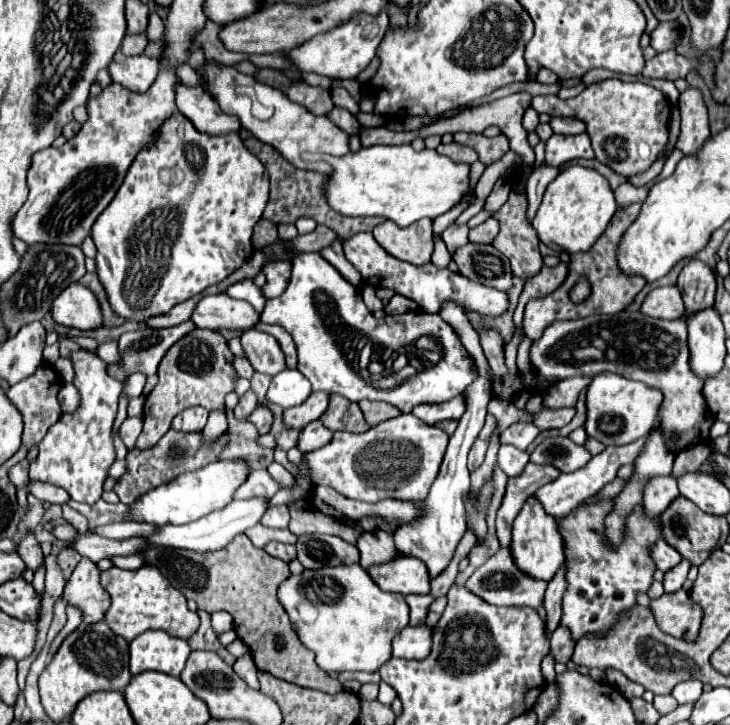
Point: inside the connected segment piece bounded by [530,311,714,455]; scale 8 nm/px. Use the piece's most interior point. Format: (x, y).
(632, 345)

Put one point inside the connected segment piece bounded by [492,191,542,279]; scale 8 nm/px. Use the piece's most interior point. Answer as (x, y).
(517, 240)

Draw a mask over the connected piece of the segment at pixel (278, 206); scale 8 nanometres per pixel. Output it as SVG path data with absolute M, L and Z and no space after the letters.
M248 137L244 141L244 145L246 145L246 149L250 149L250 153L254 153L262 161L262 165L266 167L266 171L270 175L270 201L262 215L262 217L268 217L268 221L272 221L276 225L278 223L294 223L298 217L306 215L306 217L316 219L318 225L330 227L340 239L350 239L352 235L356 235L360 231L372 231L376 225L386 221L384 217L342 217L340 213L334 213L334 209L330 209L330 205L326 205L326 197L322 197L322 185L326 185L326 175L296 169L274 147L258 141L256 137Z

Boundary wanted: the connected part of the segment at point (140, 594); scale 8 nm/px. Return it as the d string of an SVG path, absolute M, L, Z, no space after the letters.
M146 565L138 571L126 571L112 567L108 571L102 571L102 587L110 593L112 605L104 617L104 621L110 625L114 633L124 637L126 641L132 641L140 633L148 629L164 629L166 633L174 637L188 639L200 625L200 619L196 613L192 613L186 607L186 597L174 589L166 577L160 575L158 569L152 565Z

